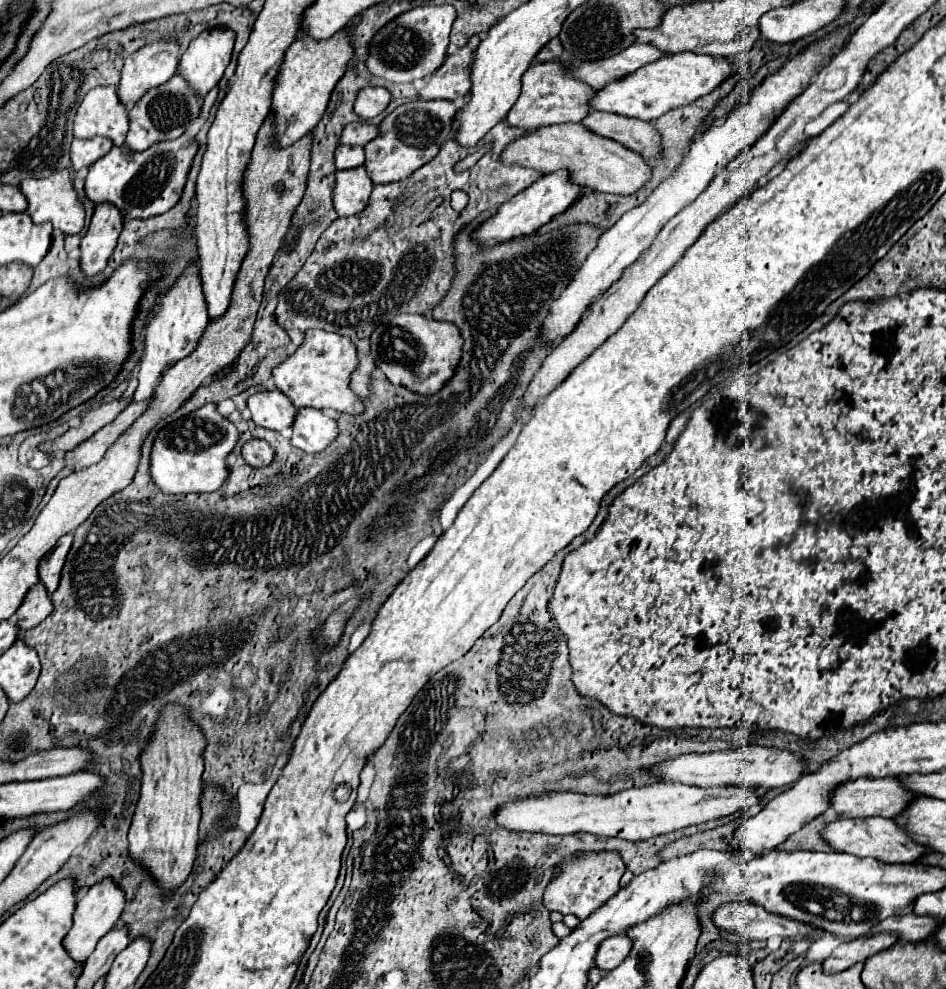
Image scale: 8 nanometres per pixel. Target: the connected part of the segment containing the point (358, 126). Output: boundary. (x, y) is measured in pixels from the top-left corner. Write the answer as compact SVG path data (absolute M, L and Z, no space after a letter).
M357 121L357 123L349 123L345 125L339 143L341 145L367 145L373 137L377 135L377 127L369 125L365 121Z

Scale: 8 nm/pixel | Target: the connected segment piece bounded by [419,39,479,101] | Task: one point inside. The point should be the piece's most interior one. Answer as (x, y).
(450, 81)

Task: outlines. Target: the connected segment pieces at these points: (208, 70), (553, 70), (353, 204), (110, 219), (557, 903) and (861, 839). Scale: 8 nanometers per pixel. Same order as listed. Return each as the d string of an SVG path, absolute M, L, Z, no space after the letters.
M227 29L205 31L193 39L179 59L177 75L185 77L189 87L203 99L223 77L233 51L235 37Z
M555 61L533 63L521 79L523 79L523 91L521 91L517 103L509 109L509 115L505 117L505 121L511 127L531 131L531 129L537 129L543 125L553 125L555 121L581 123L581 119L591 111L587 101L589 101L589 95L595 91L591 87L587 87L587 93L585 93L585 83L579 83L577 79L563 75L563 67L559 67L559 63L555 63Z
M355 167L335 173L333 185L333 205L339 217L357 215L367 205L373 181L367 177L365 167Z
M99 203L87 233L81 239L81 271L85 277L95 277L107 267L121 229L123 217L119 215L119 209L109 203Z
M577 851L555 865L553 879L543 891L543 905L549 911L559 911L563 915L573 913L585 919L595 907L601 907L615 891L619 891L619 879L625 873L625 863L617 851Z
M865 817L865 819L835 819L825 823L821 831L823 841L827 841L835 851L849 853L857 857L875 857L883 863L913 863L929 849L911 841L895 823L893 819L885 817Z

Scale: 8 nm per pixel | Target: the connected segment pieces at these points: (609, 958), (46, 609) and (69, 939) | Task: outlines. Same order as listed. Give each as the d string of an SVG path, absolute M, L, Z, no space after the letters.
M615 935L615 939L607 939L607 943L603 943L603 947L599 947L597 967L607 969L607 971L615 969L629 955L631 945L633 943L627 935Z
M37 583L35 587L31 587L21 603L21 607L17 609L15 617L17 617L17 627L27 631L35 625L39 625L51 611L53 611L53 603L49 599L49 593L47 589L43 587L41 591L41 583Z
M105 877L99 883L95 883L79 899L75 915L73 915L73 927L67 933L67 937L63 939L63 945L69 951L69 955L75 957L75 961L85 961L93 953L97 941L119 921L123 907L125 907L125 891L121 889L119 883L115 883L111 877Z

